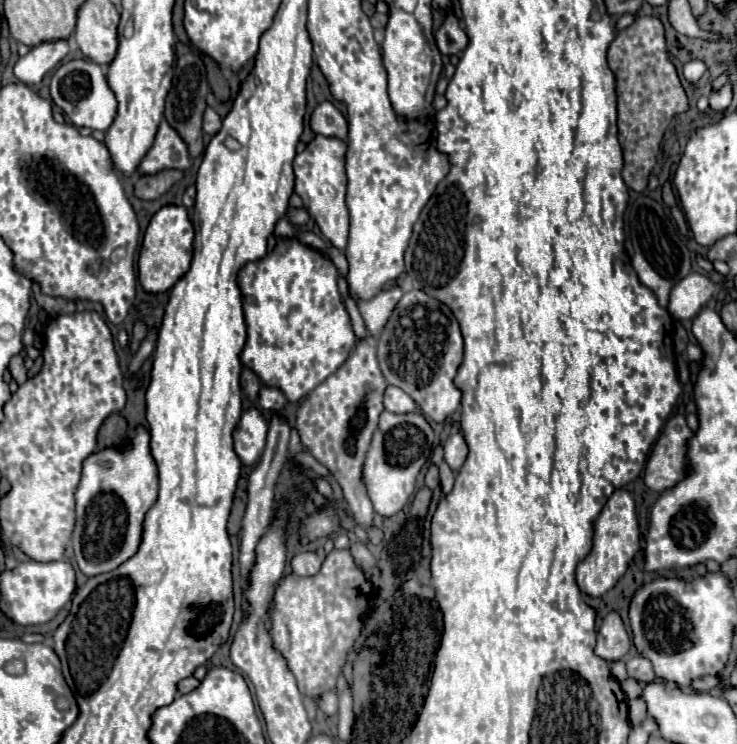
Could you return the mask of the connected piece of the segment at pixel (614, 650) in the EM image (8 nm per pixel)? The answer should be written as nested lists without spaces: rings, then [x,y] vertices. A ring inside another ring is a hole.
[[[616,610],[608,612],[598,628],[598,644],[594,652],[604,658],[608,664],[622,660],[632,648],[632,638],[626,632],[626,626]]]

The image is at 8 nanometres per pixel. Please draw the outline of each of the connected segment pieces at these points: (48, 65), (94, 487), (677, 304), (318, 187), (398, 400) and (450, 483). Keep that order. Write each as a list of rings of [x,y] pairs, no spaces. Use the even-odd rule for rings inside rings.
[[[64,40],[40,44],[40,46],[32,48],[26,56],[22,56],[16,62],[14,74],[26,86],[40,84],[44,80],[44,76],[50,70],[54,70],[64,60],[64,56],[68,54],[68,50],[70,50],[68,42],[64,42]]]
[[[138,428],[132,436],[128,452],[112,452],[112,448],[94,452],[86,458],[82,480],[76,490],[76,526],[72,534],[74,556],[78,568],[88,576],[116,570],[130,560],[142,542],[146,512],[158,500],[156,464],[150,454],[150,434]]]
[[[692,272],[684,280],[680,280],[676,288],[672,288],[668,312],[676,320],[694,318],[700,312],[700,308],[714,298],[714,292],[716,292],[716,284],[712,282],[712,278]]]
[[[316,136],[306,150],[294,158],[294,191],[304,202],[308,214],[316,220],[326,240],[330,240],[338,250],[348,246],[348,208],[346,208],[346,144],[338,138]]]
[[[392,386],[386,388],[384,406],[388,412],[394,412],[394,414],[416,414],[418,412],[416,402],[404,390],[392,388]]]
[[[440,464],[440,482],[442,482],[442,490],[444,490],[444,494],[450,494],[452,492],[452,488],[454,488],[454,480],[456,480],[456,476],[454,476],[454,472],[448,468],[448,464]]]

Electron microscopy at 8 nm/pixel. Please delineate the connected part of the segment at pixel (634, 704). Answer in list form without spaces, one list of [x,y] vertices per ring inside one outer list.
[[[634,698],[628,702],[628,716],[630,716],[630,722],[632,726],[640,724],[640,720],[644,720],[646,716],[646,704],[642,698]]]

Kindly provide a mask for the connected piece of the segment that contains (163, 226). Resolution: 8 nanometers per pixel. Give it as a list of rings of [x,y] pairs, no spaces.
[[[164,206],[154,214],[144,232],[138,258],[138,280],[148,294],[162,294],[172,290],[174,284],[188,272],[192,260],[192,240],[194,228],[184,206]]]

